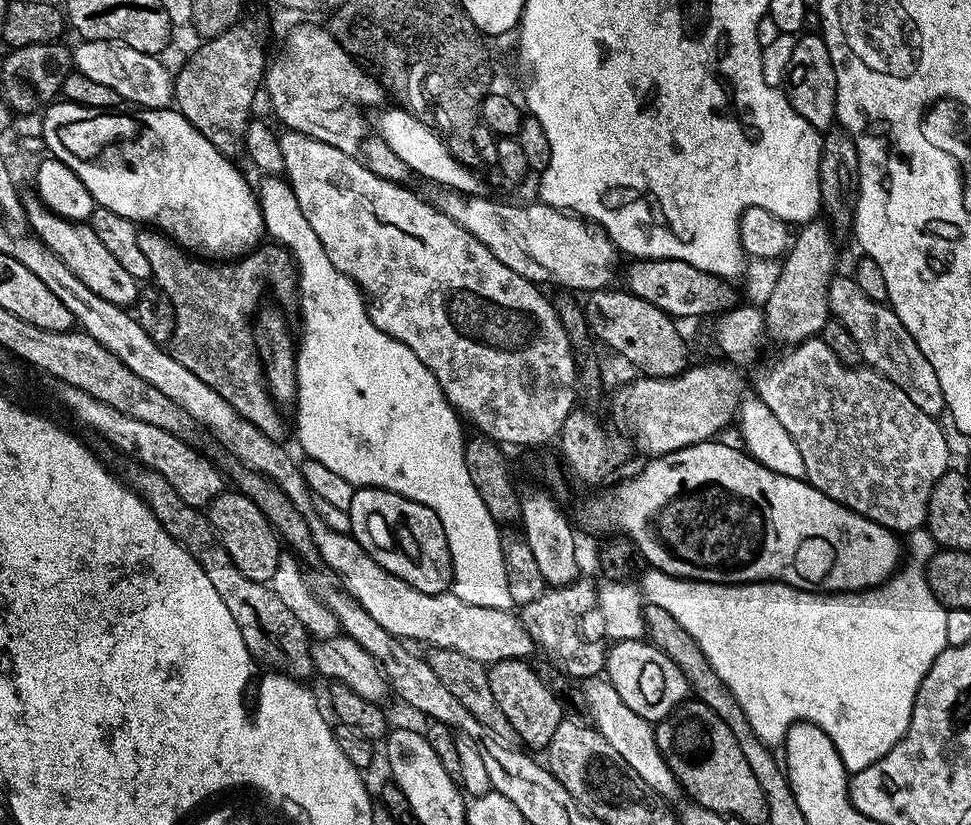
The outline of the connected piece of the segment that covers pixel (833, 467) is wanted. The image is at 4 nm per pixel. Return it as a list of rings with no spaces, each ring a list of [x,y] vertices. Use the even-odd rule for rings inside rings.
[[[823,338],[803,340],[800,344],[789,347],[785,352],[788,353],[781,360],[774,361],[761,374],[760,381],[756,384],[758,394],[756,396],[761,404],[767,406],[770,414],[774,414],[774,418],[778,418],[778,422],[782,422],[782,430],[786,430],[786,434],[790,434],[790,438],[794,438],[794,446],[798,450],[798,454],[802,454],[803,479],[818,490],[822,490],[822,494],[826,494],[834,502],[870,518],[870,522],[878,522],[884,528],[889,528],[891,532],[907,534],[916,528],[925,527],[928,519],[930,494],[934,490],[938,478],[942,478],[942,474],[949,471],[950,468],[950,464],[948,464],[948,440],[944,437],[943,430],[940,429],[939,423],[941,421],[937,417],[918,410],[918,406],[914,406],[914,402],[910,402],[906,393],[898,386],[894,386],[894,382],[887,380],[880,372],[867,366],[851,368],[843,364],[834,354],[834,350],[830,350],[830,346],[826,346]]]

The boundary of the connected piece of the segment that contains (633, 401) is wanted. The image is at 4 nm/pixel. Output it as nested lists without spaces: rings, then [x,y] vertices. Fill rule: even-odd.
[[[708,362],[706,364],[702,364],[700,366],[695,366],[695,364],[689,365],[684,369],[681,373],[677,373],[674,376],[667,377],[645,377],[638,376],[635,377],[636,380],[634,382],[628,382],[620,387],[618,387],[614,394],[610,398],[610,412],[617,424],[618,427],[624,428],[636,436],[639,444],[648,452],[647,455],[651,457],[664,456],[667,453],[677,452],[678,449],[685,448],[690,444],[700,444],[703,441],[715,439],[718,436],[718,432],[722,431],[724,427],[732,425],[735,423],[735,420],[738,416],[738,405],[736,406],[736,402],[738,400],[738,392],[740,390],[740,386],[742,384],[742,376],[740,374],[741,369],[736,367],[734,364],[730,362]]]

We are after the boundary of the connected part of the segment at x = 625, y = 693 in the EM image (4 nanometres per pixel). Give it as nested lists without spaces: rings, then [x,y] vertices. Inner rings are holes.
[[[647,639],[618,640],[607,649],[604,657],[603,675],[618,692],[618,698],[649,722],[667,720],[675,708],[685,703],[689,695],[688,679],[666,658],[662,649],[656,648]]]

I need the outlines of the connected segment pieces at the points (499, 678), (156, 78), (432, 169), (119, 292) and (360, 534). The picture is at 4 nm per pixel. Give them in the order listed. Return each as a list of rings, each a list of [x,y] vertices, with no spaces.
[[[500,660],[488,668],[488,681],[494,702],[498,702],[498,710],[502,710],[502,714],[506,714],[506,722],[510,722],[513,737],[517,741],[520,739],[525,749],[547,749],[566,712],[559,698],[544,685],[543,678],[524,660]]]
[[[81,39],[80,45],[72,48],[72,62],[75,71],[80,72],[86,78],[101,83],[102,86],[110,86],[120,95],[121,101],[130,103],[140,108],[166,108],[173,103],[173,73],[168,71],[163,59],[159,55],[151,56],[142,50],[134,50],[134,46],[120,44],[116,40],[86,40]]]
[[[395,106],[384,111],[376,122],[377,135],[388,145],[396,157],[415,175],[418,174],[439,187],[446,187],[468,196],[484,196],[487,193],[483,180],[468,166],[456,160],[449,152],[445,139],[433,128],[426,126],[420,118],[407,109]]]
[[[35,194],[25,195],[23,201],[27,227],[32,227],[37,232],[33,233],[40,243],[50,249],[87,288],[94,290],[98,298],[121,306],[132,306],[137,303],[138,282],[133,276],[126,274],[122,262],[118,262],[118,258],[114,258],[110,250],[106,250],[105,244],[98,238],[98,234],[94,234],[92,227],[84,222],[63,220],[61,216],[56,216]]]
[[[357,487],[347,513],[352,528],[350,535],[362,546],[362,550],[366,550],[366,554],[370,554],[370,558],[374,558],[374,562],[378,562],[378,566],[410,582],[414,590],[422,590],[426,594],[449,591],[452,583],[452,559],[442,522],[438,522],[438,514],[434,514],[434,510],[385,488]]]

